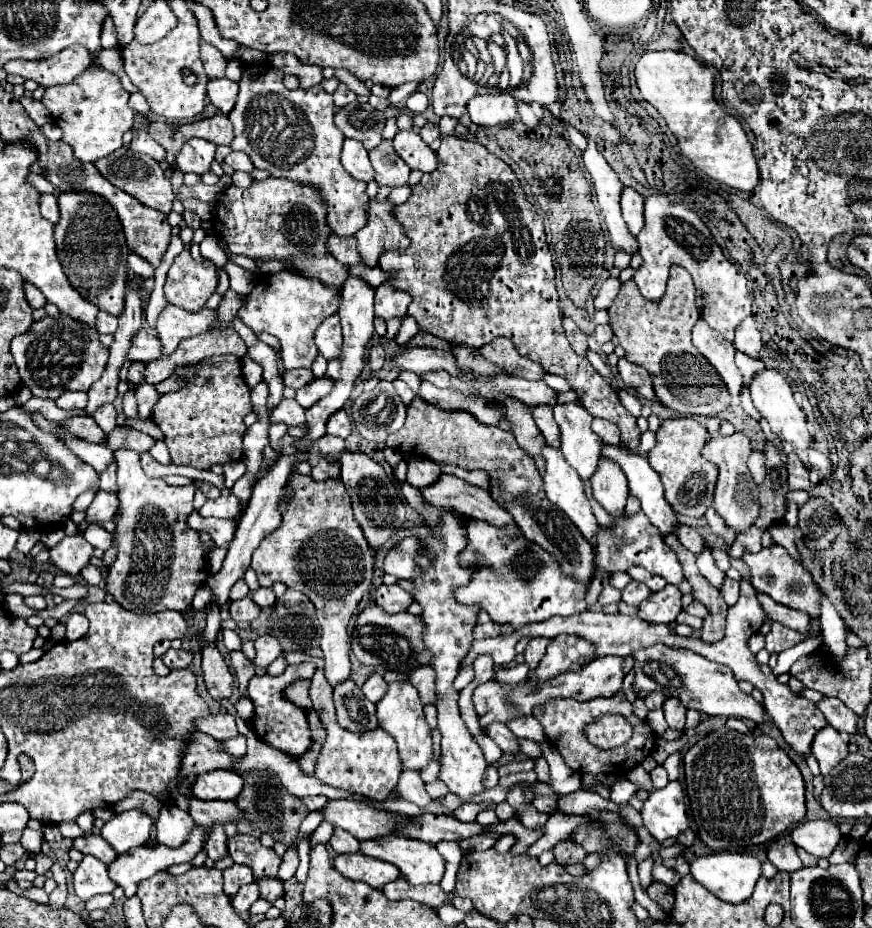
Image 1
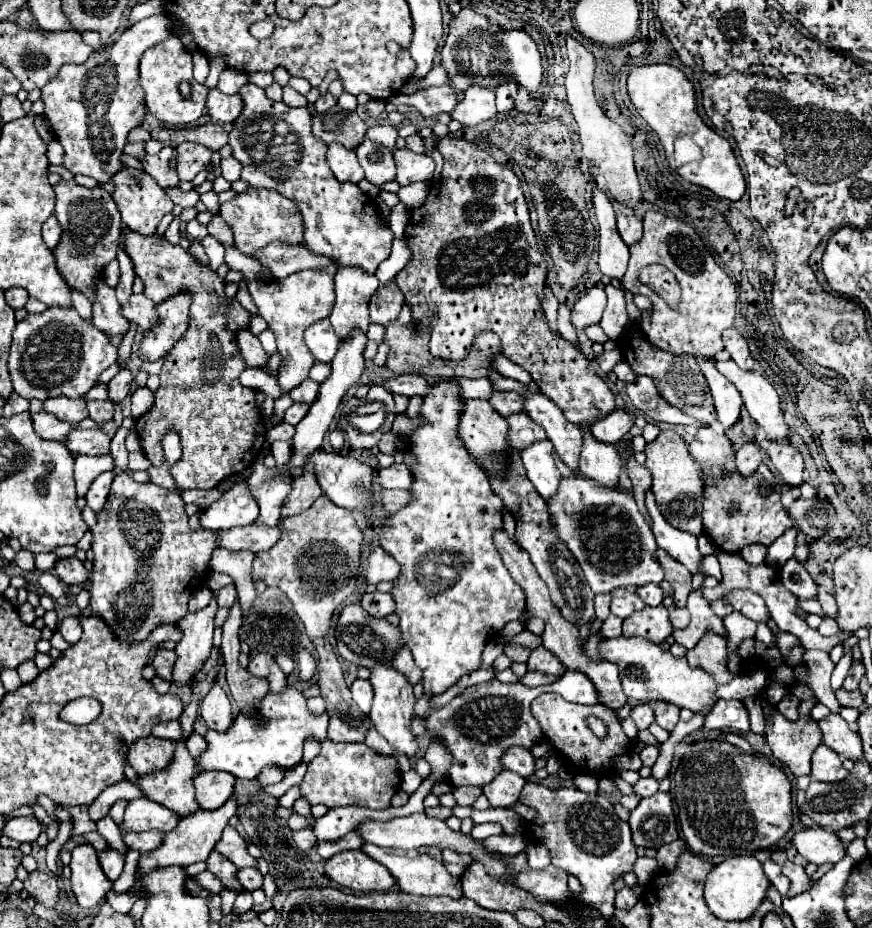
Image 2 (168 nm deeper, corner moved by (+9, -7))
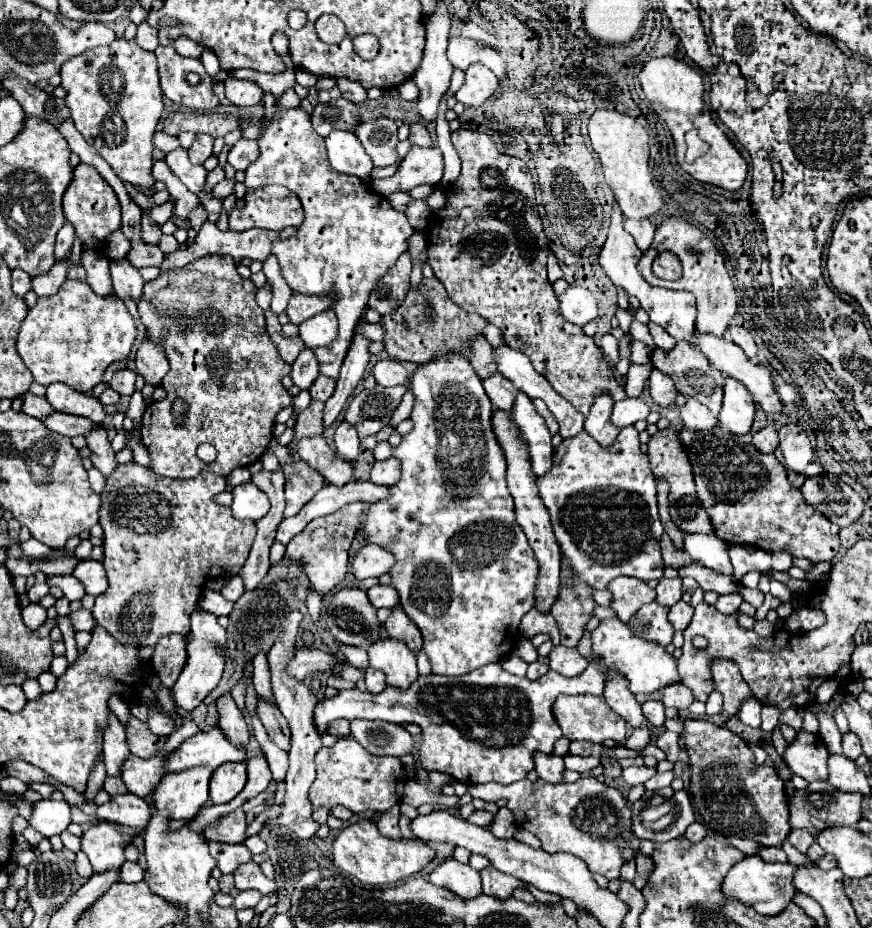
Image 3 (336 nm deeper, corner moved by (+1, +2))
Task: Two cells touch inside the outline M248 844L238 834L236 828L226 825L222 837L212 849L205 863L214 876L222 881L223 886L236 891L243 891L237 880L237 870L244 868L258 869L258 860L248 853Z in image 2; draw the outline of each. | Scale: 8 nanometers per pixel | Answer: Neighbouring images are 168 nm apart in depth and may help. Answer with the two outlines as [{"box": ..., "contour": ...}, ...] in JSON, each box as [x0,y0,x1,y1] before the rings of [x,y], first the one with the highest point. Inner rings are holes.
[{"box":[215,825,258,870],"contour":[[[226,825],[215,849],[236,865],[237,870],[258,869],[258,860],[248,853],[248,844],[236,828]]]},{"box":[205,849,243,891],"contour":[[[212,849],[208,859],[205,860],[208,869],[214,876],[217,876],[222,881],[223,886],[236,891],[243,891],[242,885],[237,880],[237,868],[228,858],[222,856],[222,853],[216,849]]]}]

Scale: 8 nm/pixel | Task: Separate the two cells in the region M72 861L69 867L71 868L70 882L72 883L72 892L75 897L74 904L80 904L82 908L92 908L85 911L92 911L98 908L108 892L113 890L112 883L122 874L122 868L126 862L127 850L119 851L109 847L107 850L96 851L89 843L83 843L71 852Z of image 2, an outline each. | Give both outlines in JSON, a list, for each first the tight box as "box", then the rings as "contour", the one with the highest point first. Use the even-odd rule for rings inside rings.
[{"box":[69,843,113,911],"contour":[[[83,843],[76,848],[73,848],[71,852],[72,861],[70,861],[69,867],[71,868],[70,882],[72,883],[72,892],[75,897],[74,904],[80,904],[82,908],[92,908],[85,911],[92,911],[98,908],[103,901],[108,892],[113,890],[112,881],[106,877],[104,871],[101,871],[101,866],[97,860],[97,851],[91,844]]]},{"box":[97,847,127,882],"contour":[[[109,847],[107,850],[97,851],[97,860],[101,866],[101,871],[112,882],[122,874],[122,868],[126,862],[127,850],[119,851]]]}]

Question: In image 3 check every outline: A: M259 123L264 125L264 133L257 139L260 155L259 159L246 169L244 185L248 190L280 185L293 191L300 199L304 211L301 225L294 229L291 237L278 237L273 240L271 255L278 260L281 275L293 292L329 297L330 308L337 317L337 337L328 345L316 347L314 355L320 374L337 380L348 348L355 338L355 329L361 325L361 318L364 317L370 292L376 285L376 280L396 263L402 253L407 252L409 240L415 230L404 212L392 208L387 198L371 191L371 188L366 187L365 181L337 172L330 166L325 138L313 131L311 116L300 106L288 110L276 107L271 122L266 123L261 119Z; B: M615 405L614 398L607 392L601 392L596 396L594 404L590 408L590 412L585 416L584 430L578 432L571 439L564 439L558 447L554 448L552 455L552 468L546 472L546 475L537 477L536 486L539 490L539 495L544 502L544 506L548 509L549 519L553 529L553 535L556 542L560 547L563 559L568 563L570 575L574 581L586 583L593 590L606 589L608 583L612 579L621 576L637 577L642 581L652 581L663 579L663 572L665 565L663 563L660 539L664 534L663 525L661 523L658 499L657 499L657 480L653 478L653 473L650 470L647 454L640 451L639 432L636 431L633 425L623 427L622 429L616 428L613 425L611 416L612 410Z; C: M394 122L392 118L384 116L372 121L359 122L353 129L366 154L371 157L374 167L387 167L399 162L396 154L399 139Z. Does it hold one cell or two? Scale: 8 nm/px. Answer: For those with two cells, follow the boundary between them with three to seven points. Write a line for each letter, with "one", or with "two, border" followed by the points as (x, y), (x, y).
A: one
B: two, border (620, 429), (615, 439), (607, 446), (603, 446), (584, 430)
C: one

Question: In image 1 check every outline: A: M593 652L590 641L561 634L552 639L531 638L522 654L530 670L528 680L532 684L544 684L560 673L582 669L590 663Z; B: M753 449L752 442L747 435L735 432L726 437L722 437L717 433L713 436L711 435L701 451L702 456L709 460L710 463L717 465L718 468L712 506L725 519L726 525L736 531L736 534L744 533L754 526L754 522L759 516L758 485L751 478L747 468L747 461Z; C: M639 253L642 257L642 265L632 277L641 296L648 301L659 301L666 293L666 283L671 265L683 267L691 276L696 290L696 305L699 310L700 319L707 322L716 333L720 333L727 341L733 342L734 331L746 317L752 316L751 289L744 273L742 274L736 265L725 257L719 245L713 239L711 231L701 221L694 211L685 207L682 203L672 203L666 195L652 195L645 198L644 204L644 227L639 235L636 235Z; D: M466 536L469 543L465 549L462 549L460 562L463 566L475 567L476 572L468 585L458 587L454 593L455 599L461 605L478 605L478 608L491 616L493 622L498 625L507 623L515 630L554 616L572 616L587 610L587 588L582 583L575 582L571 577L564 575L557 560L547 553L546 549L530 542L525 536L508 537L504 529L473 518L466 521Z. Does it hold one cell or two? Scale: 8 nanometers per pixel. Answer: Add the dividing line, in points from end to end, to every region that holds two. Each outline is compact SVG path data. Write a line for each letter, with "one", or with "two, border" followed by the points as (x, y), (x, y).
A: two, border (550, 639), (545, 653), (537, 666), (530, 670)
B: one
C: one
D: one

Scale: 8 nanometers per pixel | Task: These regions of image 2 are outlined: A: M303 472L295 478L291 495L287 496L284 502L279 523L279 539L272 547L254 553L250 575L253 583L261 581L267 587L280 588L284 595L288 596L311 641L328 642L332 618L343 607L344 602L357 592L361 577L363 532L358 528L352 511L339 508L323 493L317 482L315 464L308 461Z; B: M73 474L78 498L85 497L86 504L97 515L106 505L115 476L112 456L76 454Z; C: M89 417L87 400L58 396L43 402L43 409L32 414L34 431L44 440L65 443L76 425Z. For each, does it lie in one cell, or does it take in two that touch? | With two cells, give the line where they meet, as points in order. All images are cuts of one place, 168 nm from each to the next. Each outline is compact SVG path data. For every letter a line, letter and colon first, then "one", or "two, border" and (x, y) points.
A: two, border (322, 492), (300, 513), (281, 518)
B: two, border (112, 470), (100, 473), (89, 485), (85, 497)
C: two, border (42, 409), (59, 419), (75, 426)

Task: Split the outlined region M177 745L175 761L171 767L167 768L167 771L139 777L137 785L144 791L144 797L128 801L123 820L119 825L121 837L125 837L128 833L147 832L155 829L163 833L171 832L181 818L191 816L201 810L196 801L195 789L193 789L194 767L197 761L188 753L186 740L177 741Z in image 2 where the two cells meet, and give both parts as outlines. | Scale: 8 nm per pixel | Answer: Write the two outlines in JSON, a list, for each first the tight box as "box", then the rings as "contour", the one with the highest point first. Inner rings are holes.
[{"box":[137,740,201,817],"contour":[[[186,740],[177,741],[178,750],[175,753],[175,761],[167,771],[159,771],[153,775],[139,777],[137,785],[144,791],[144,797],[171,810],[177,817],[191,816],[201,810],[196,801],[195,789],[193,789],[194,767],[197,761],[190,756]]]},{"box":[120,797,180,837],"contour":[[[140,797],[128,801],[123,820],[120,821],[121,837],[128,833],[147,832],[152,830],[171,832],[178,825],[180,817],[174,812],[153,802],[149,798]]]}]

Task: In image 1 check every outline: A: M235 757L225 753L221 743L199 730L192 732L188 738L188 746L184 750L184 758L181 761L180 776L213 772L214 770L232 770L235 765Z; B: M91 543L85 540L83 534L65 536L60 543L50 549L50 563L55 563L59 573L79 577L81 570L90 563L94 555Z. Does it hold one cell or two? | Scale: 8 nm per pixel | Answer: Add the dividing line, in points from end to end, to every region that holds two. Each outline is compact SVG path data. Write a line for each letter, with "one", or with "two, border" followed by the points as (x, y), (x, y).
A: one
B: one

